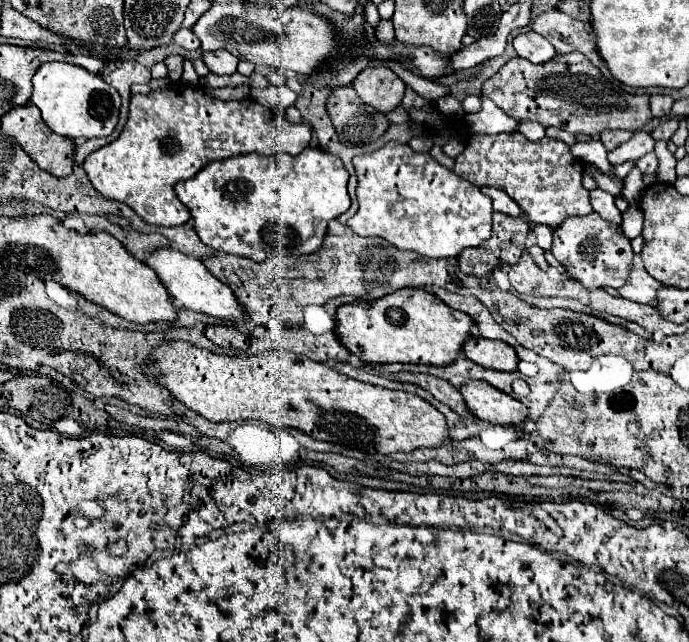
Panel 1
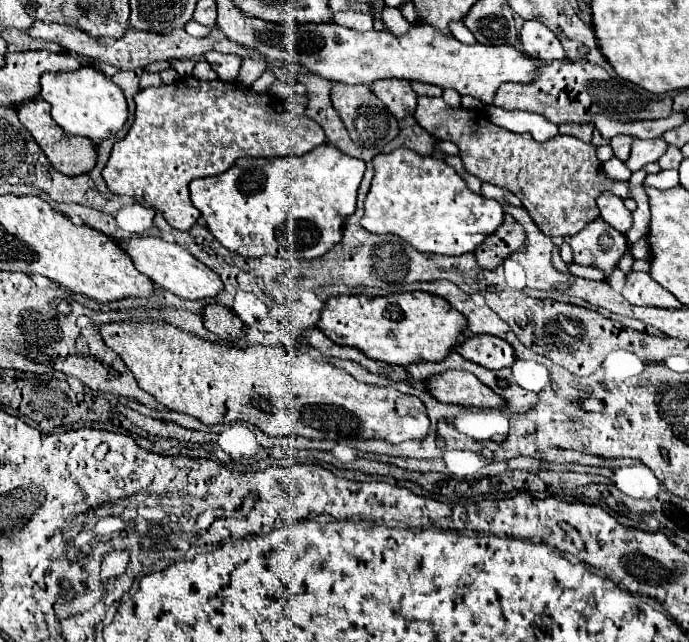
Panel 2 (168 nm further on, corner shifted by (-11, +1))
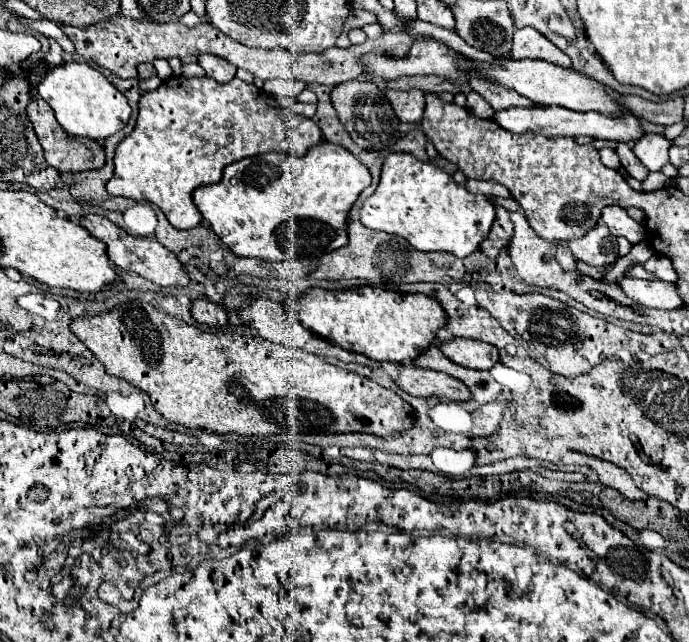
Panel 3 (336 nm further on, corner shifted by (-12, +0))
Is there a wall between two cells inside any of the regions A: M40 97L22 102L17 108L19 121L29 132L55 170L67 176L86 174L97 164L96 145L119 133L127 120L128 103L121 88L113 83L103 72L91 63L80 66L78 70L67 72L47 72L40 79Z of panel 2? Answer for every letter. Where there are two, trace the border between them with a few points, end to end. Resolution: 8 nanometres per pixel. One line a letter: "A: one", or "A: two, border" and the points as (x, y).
A: two, border (39, 97), (47, 103), (50, 117), (62, 129), (69, 135), (87, 137), (95, 145)

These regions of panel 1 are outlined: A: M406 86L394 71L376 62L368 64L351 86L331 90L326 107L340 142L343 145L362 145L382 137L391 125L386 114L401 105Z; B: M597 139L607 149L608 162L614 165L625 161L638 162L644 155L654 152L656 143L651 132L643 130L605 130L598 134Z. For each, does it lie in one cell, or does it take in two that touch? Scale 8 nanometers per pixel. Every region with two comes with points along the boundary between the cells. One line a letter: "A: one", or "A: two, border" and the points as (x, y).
A: two, border (352, 86), (355, 94), (361, 100), (385, 114)
B: two, border (634, 132), (630, 138), (607, 151)

